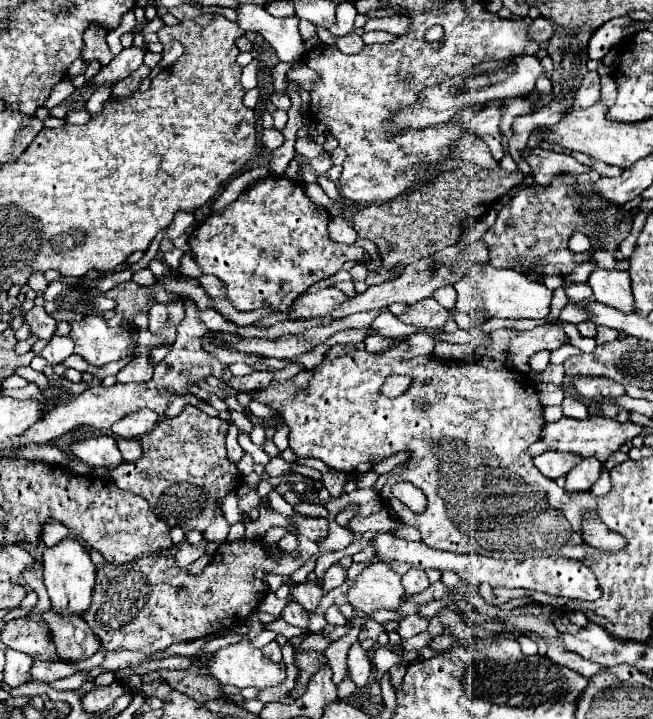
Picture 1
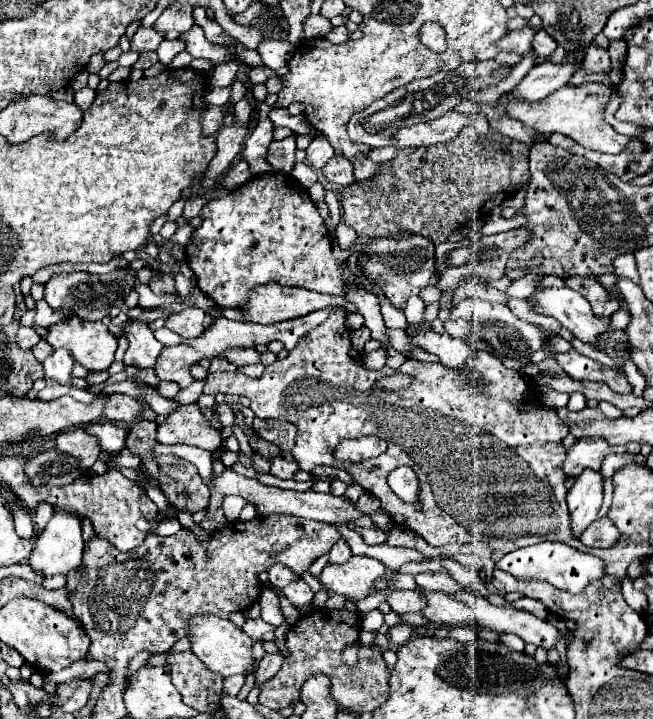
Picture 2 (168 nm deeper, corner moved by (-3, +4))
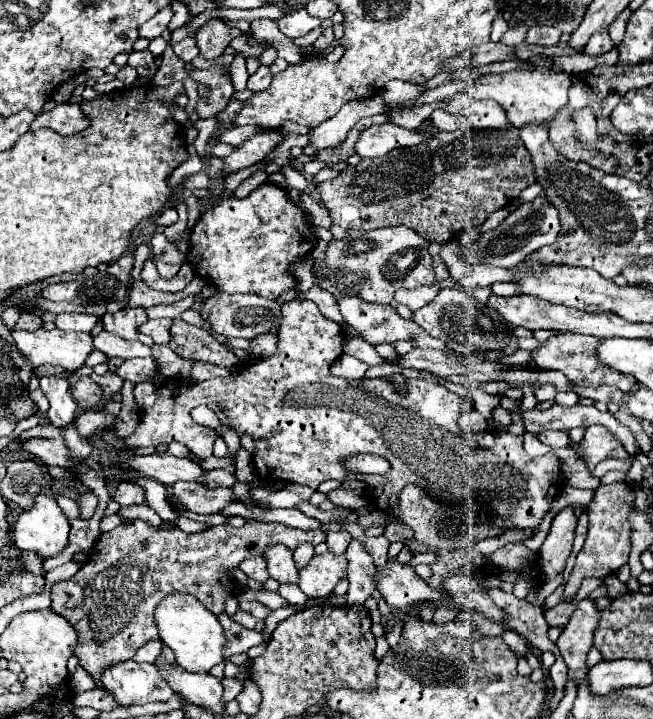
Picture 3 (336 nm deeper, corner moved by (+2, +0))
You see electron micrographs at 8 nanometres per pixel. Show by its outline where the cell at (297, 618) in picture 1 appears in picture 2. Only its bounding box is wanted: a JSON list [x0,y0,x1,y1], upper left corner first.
[282,578,314,606]

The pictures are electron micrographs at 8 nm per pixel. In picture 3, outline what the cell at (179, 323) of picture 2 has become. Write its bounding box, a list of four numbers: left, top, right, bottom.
[139,318,173,346]

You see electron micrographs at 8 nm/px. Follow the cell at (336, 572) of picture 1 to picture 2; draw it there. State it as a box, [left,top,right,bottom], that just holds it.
[330,540,352,564]

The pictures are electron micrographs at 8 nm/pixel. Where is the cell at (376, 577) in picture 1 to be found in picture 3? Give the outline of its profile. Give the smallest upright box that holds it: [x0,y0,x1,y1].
[299,552,347,598]

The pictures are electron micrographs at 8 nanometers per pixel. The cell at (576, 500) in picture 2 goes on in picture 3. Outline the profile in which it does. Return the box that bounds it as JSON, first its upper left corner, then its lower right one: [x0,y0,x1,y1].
[541,506,577,580]

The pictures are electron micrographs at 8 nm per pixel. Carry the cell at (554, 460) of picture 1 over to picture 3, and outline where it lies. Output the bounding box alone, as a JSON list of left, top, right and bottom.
[577,426,631,474]

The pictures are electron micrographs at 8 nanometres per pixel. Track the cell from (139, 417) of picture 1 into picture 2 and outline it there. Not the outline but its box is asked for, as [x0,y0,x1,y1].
[104,392,142,424]

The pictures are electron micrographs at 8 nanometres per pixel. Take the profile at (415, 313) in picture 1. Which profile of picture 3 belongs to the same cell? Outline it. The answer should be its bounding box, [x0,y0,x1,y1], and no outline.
[317,226,435,304]

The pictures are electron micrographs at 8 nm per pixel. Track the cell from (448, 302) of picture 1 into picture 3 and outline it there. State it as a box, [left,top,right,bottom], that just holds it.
[395,286,439,310]

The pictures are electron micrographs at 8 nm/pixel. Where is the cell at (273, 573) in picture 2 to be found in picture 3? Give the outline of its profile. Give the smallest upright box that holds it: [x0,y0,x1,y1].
[239,556,269,582]

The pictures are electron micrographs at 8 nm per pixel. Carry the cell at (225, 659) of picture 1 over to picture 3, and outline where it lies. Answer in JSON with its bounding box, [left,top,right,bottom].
[155,594,227,672]

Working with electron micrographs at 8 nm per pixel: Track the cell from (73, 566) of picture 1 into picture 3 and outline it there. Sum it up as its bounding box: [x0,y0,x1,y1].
[13,494,69,558]

